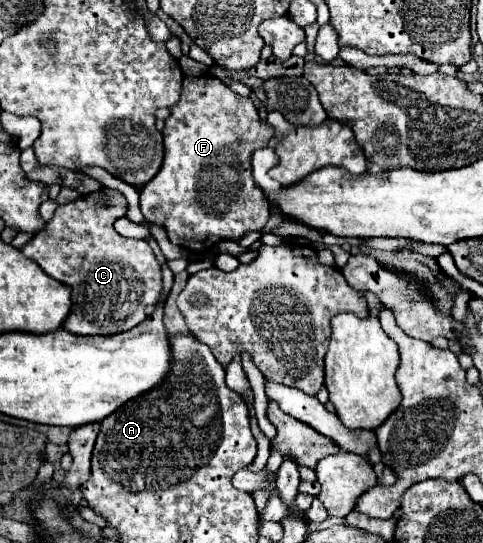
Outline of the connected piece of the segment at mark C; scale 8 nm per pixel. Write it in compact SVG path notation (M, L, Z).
M102 188L102 194L108 196L106 204L100 200L100 192L92 192L58 206L44 231L22 248L22 252L48 276L70 288L72 308L62 328L82 336L132 330L146 320L144 308L156 304L162 292L160 266L148 242L122 238L114 230L114 220L126 216L126 198L118 190L108 188Z

